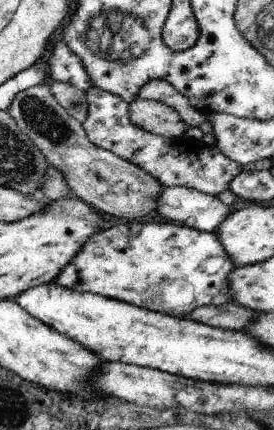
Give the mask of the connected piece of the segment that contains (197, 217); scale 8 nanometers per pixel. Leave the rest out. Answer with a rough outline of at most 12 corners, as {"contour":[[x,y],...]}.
{"contour":[[163,187],[161,217],[214,233],[232,208],[216,196]]}

